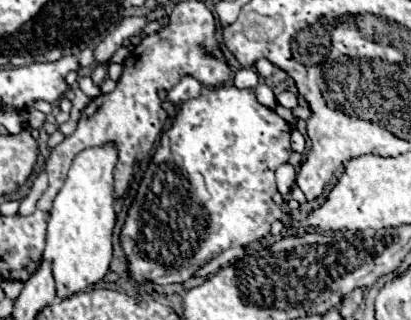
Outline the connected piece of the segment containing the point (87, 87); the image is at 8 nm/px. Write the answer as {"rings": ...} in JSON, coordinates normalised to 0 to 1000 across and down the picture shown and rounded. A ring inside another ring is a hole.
{"rings":[[[202,241],[202,247],[192,253],[192,272],[197,272],[197,284],[202,284],[217,309],[231,309],[231,303],[241,303],[241,297],[246,297],[246,278],[241,278],[241,272],[231,272],[231,266],[226,266],[226,253],[221,253],[217,241]]]}

